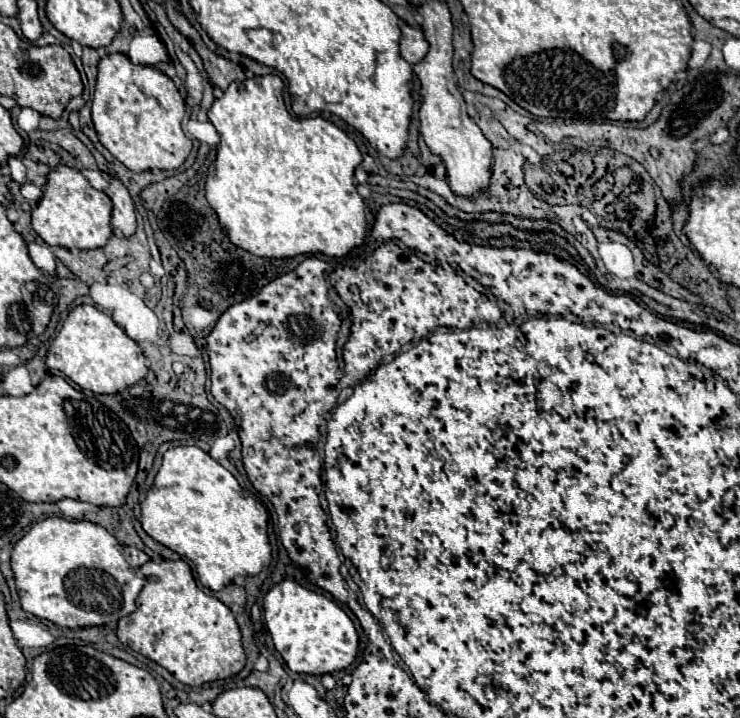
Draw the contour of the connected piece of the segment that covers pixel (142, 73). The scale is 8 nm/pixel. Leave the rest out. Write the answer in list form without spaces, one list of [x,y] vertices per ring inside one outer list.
[[[114,53],[106,55],[98,63],[98,79],[92,97],[92,121],[100,143],[130,171],[148,169],[178,169],[192,151],[192,141],[182,131],[184,119],[184,99],[180,97],[174,81],[154,67],[134,65],[126,55]]]

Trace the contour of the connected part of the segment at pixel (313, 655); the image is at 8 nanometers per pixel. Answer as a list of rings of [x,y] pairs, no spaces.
[[[292,579],[274,585],[264,597],[264,619],[276,651],[294,673],[324,675],[346,669],[358,653],[358,633],[348,613],[330,597]]]

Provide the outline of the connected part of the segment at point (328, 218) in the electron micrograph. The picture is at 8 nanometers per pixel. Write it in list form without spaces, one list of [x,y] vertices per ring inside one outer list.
[[[262,75],[234,81],[208,111],[220,135],[214,175],[206,179],[206,199],[218,213],[220,225],[236,247],[256,257],[328,255],[342,257],[362,245],[366,235],[366,205],[356,191],[354,171],[362,163],[356,143],[334,123],[322,117],[296,117],[284,107],[284,81],[278,75]]]

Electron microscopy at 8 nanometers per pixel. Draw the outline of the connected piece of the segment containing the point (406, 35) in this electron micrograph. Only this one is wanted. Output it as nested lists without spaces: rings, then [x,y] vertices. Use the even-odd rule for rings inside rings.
[[[402,25],[402,41],[400,41],[400,51],[402,51],[402,57],[416,65],[424,59],[426,51],[428,51],[428,41],[422,33],[422,29],[416,29],[416,27],[410,27],[410,25]]]

